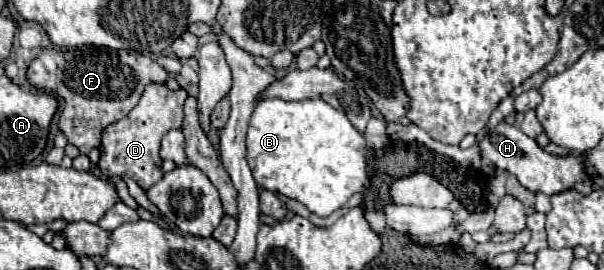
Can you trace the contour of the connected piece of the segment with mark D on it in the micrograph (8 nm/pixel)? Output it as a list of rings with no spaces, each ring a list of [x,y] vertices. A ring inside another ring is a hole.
[[[149,84],[139,100],[139,104],[119,122],[113,122],[103,130],[101,140],[101,158],[99,170],[103,176],[129,176],[137,184],[143,178],[163,176],[161,158],[159,158],[159,142],[169,130],[183,128],[183,104],[187,100],[187,92],[183,88],[169,90],[165,84]]]

